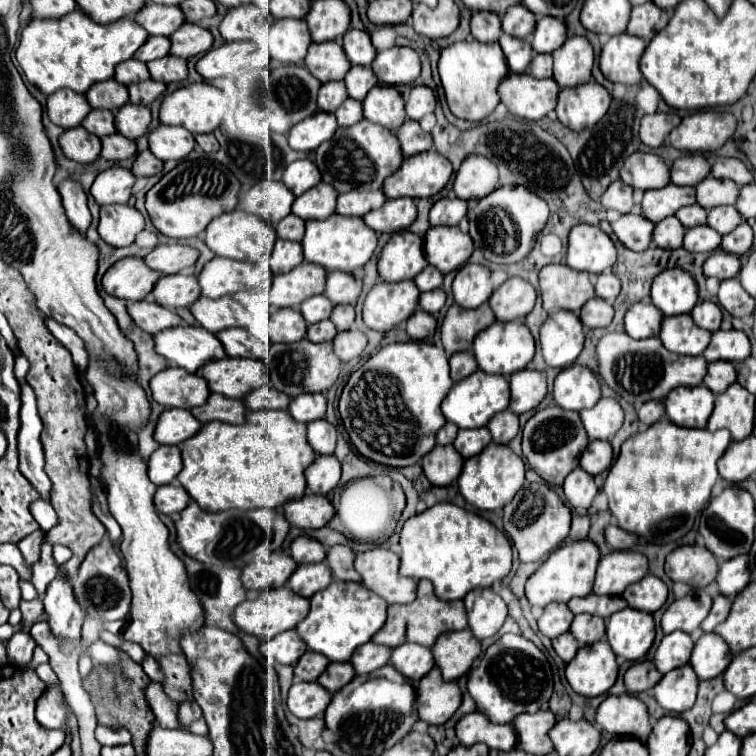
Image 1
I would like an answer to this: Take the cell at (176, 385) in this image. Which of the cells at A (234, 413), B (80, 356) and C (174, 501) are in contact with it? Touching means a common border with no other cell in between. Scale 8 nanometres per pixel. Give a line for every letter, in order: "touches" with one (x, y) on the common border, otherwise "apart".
A: touches (202, 404)
B: apart
C: apart

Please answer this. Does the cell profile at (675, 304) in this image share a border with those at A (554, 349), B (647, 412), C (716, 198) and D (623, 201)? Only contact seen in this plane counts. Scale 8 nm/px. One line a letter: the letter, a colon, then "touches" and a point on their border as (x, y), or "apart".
A: apart
B: apart
C: apart
D: apart

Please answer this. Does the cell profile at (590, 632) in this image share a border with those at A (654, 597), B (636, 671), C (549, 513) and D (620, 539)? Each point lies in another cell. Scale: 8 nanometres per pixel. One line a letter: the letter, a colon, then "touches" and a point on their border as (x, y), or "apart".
A: apart
B: apart
C: apart
D: apart

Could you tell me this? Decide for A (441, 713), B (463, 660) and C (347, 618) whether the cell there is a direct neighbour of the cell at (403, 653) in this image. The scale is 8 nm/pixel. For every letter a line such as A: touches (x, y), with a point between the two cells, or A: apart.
A: touches (424, 676)
B: touches (433, 657)
C: apart

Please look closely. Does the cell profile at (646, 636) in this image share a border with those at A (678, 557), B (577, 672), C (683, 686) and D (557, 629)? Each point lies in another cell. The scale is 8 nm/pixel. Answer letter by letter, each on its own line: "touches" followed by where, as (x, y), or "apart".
A: apart
B: touches (611, 648)
C: apart
D: apart

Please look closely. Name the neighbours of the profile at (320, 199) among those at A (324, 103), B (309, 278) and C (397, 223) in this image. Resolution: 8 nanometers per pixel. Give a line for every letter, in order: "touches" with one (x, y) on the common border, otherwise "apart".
A: apart
B: apart
C: apart

